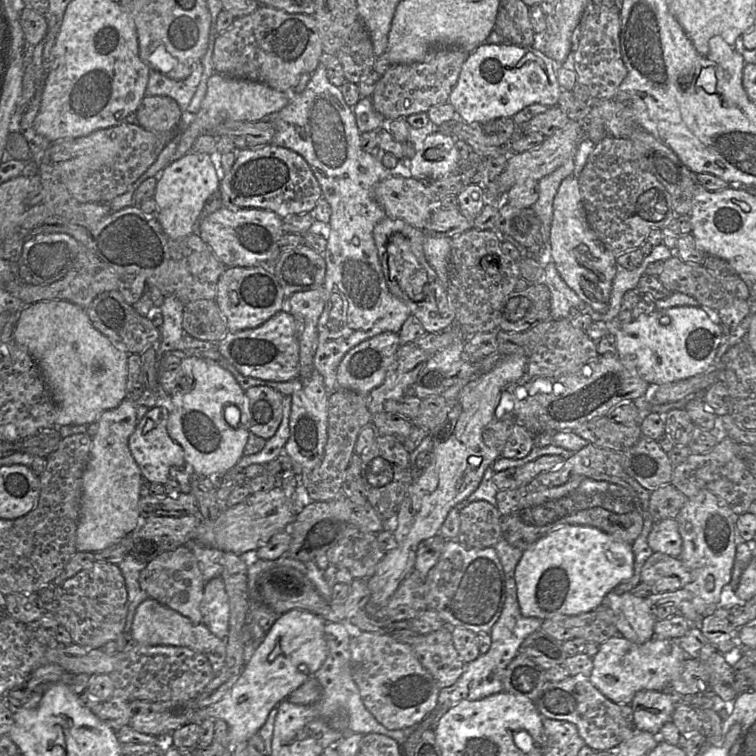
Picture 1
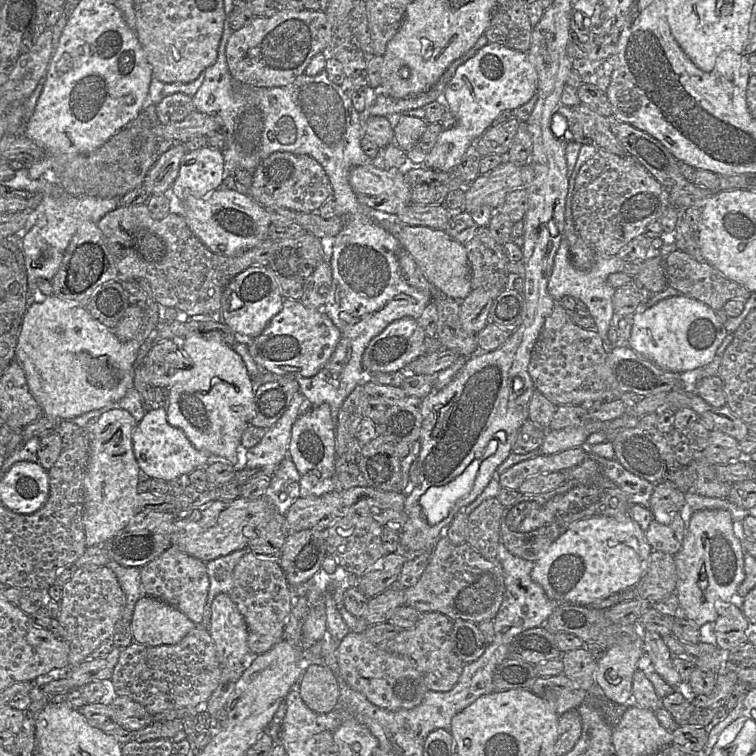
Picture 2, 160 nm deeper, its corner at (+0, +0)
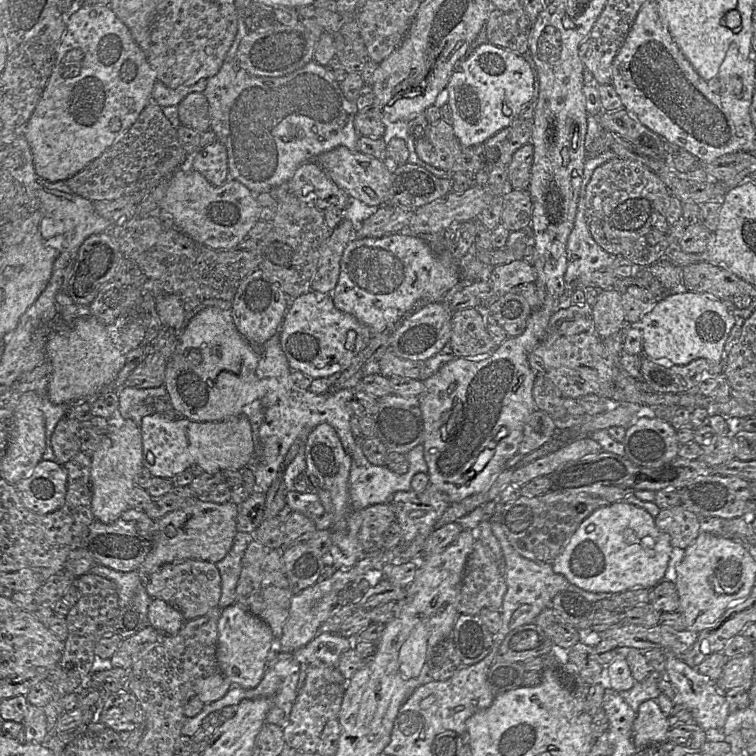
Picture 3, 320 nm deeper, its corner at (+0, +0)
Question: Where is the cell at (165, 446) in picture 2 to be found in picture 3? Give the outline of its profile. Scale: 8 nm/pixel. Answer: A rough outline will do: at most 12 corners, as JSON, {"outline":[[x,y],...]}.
{"outline":[[244,413],[198,422],[142,419],[143,467],[173,478],[255,463]]}

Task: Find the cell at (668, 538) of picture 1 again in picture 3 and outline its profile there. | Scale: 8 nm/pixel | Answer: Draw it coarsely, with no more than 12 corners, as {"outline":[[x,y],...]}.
{"outline":[[682,505],[661,510],[656,526],[673,548],[686,549],[700,533],[698,516]]}

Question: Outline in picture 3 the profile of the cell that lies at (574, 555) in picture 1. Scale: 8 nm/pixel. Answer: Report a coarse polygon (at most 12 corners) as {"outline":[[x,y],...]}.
{"outline":[[622,500],[592,512],[552,568],[589,592],[652,589],[669,534]]}

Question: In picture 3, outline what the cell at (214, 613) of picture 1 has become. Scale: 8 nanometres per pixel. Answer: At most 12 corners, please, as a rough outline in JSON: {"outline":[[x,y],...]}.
{"outline":[[238,603],[222,609],[217,659],[232,685],[257,687],[273,632]]}

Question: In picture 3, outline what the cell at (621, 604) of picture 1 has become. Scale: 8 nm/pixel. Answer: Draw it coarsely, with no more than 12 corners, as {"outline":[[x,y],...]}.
{"outline":[[672,654],[665,675],[705,732],[730,710],[716,681]]}

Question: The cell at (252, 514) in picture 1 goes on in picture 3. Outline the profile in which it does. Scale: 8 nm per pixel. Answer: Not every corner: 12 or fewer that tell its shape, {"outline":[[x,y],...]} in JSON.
{"outline":[[198,498],[156,520],[144,579],[186,559],[217,563],[237,505]]}

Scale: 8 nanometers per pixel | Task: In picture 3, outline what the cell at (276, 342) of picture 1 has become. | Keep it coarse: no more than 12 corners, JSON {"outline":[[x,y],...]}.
{"outline":[[331,295],[293,299],[280,325],[292,370],[346,370],[372,338]]}

